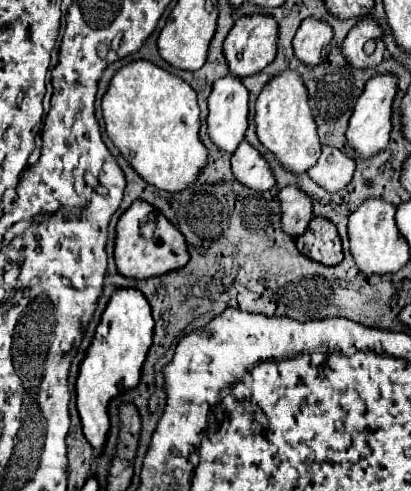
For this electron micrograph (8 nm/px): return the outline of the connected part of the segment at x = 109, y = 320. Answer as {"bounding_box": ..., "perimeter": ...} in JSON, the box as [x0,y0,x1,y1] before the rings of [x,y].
{"bounding_box":[76,288,154,452],"perimeter":[[[116,288],[102,312],[100,324],[96,326],[96,334],[84,354],[76,378],[76,408],[80,414],[84,436],[96,452],[102,450],[110,428],[106,412],[108,400],[122,390],[134,388],[138,384],[146,352],[152,344],[152,330],[154,320],[146,296],[138,288]]]}

